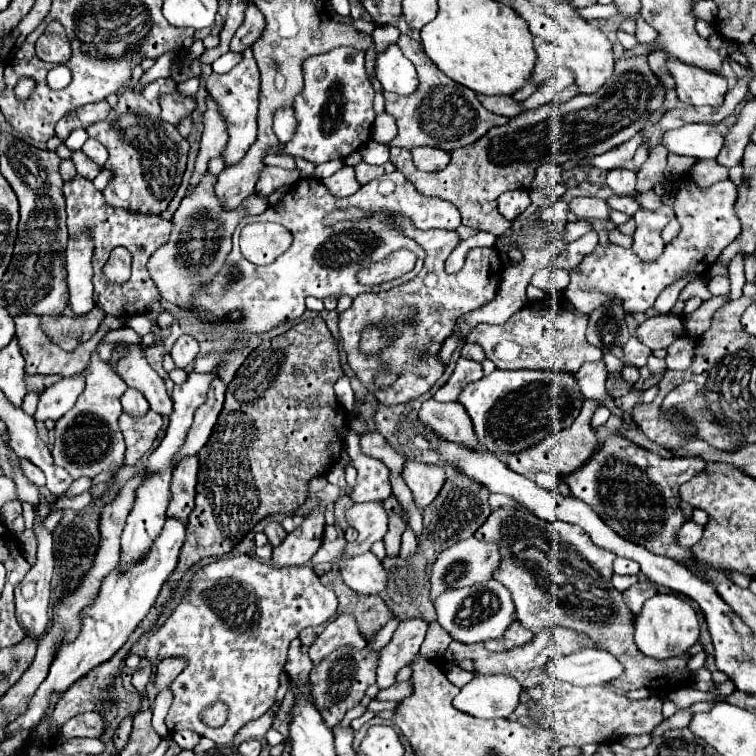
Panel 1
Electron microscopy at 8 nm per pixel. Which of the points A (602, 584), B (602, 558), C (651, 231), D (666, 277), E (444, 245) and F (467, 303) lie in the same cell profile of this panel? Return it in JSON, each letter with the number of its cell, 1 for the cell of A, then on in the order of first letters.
{"A":1,"B":1,"C":2,"D":3,"E":4,"F":4}

